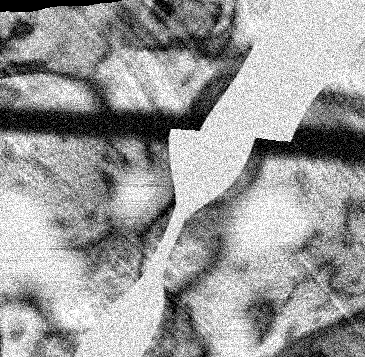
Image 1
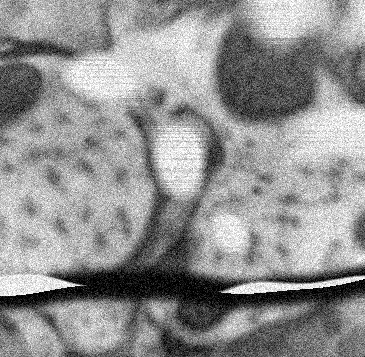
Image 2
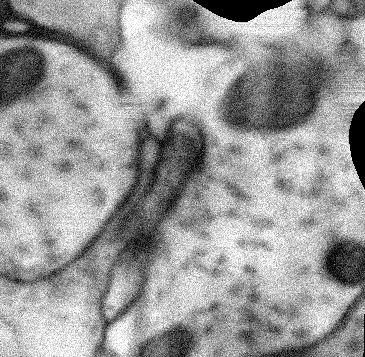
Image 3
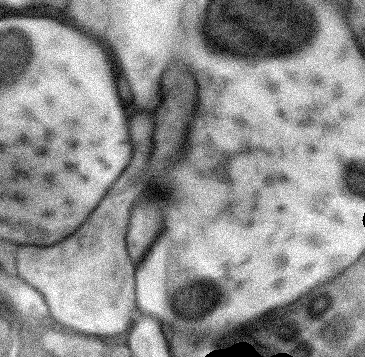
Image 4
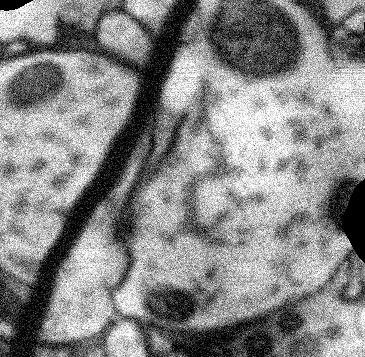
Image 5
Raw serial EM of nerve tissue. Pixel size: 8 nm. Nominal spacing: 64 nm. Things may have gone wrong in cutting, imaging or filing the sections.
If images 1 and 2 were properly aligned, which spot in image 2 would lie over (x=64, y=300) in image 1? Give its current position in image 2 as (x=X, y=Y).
(x=78, y=317)

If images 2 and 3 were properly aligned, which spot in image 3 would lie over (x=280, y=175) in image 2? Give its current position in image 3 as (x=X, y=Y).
(x=259, y=193)

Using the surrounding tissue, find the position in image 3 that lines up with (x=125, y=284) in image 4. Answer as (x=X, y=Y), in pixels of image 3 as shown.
(x=94, y=332)

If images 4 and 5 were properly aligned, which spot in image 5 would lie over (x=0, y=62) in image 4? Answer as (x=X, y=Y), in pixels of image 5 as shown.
(x=26, y=91)

